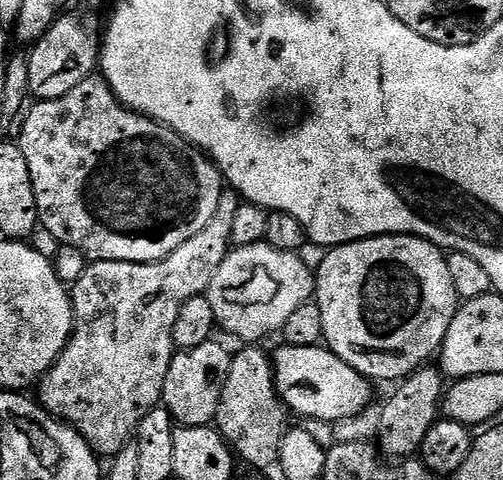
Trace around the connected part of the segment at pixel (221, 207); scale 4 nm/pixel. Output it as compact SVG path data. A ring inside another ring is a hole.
M224 190L221 201L217 201L217 213L213 213L213 217L209 221L209 225L205 225L205 229L201 229L201 233L197 233L197 237L189 237L189 241L185 241L185 245L181 245L181 249L173 249L173 253L169 253L169 257L165 257L156 263L130 263L129 261L95 261L80 273L79 277L74 280L73 285L79 288L76 291L71 287L69 294L71 297L71 308L75 314L75 329L71 332L71 339L65 345L63 352L57 357L57 361L52 365L43 378L37 384L37 402L39 406L44 407L54 419L60 419L62 423L67 423L74 429L82 439L91 446L92 452L96 456L107 455L106 457L114 457L128 446L129 440L134 436L135 430L139 428L139 423L145 417L145 413L149 413L157 406L160 406L163 397L163 386L165 385L165 373L169 373L169 361L174 357L177 350L174 343L174 325L177 322L177 315L181 313L182 306L191 298L202 296L206 292L207 287L213 281L213 277L217 273L217 269L221 265L221 261L225 261L227 252L232 250L231 246L231 229L233 227L233 216L237 214L241 199L234 191Z

